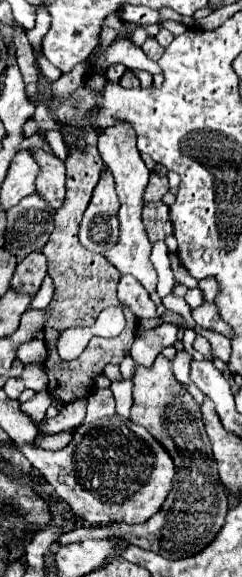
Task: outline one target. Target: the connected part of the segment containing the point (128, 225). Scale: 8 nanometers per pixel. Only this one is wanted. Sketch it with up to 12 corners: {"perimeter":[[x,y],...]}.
{"perimeter":[[134,130],[100,132],[98,152],[120,198],[118,242],[104,258],[148,294],[158,272],[142,224],[150,180]]}

